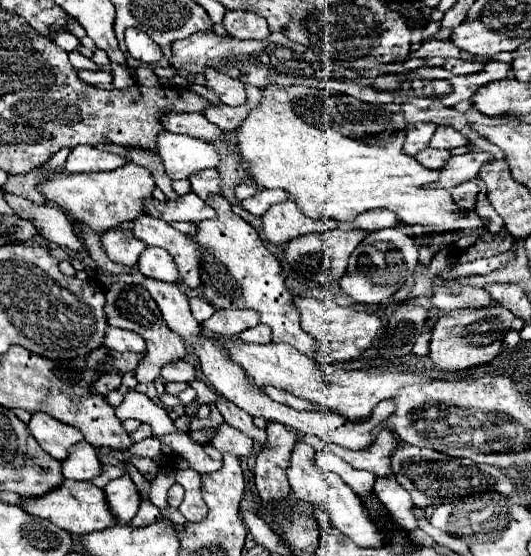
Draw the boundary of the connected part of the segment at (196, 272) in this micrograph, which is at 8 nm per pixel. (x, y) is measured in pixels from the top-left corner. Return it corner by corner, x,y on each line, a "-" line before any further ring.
140,215
134,219
132,233
136,239
150,247
162,247
166,249
180,273
180,285
186,291
194,291
200,287
200,255
202,247
192,241
190,235
184,235
176,229
172,229
166,221
150,217
150,215

